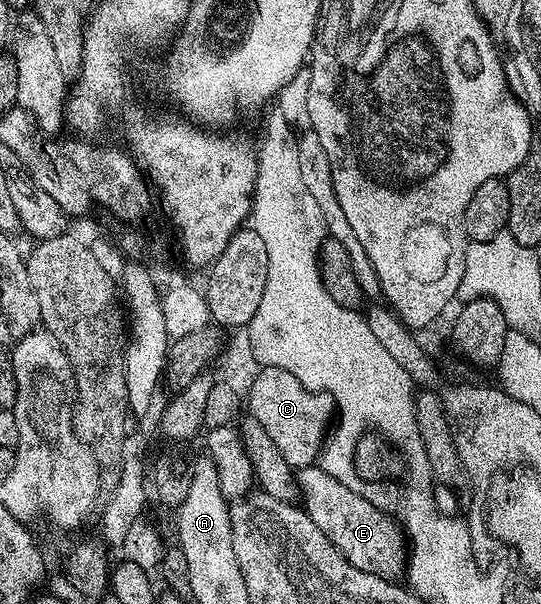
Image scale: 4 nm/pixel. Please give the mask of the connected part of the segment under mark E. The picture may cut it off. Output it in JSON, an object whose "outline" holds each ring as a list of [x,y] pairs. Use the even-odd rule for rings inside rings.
{"outline":[[[320,464],[304,465],[295,474],[300,489],[299,501],[311,523],[331,539],[347,560],[377,577],[397,579],[400,573],[402,576],[407,565],[407,541],[403,533],[401,538],[400,531],[396,529],[398,526],[388,512],[377,509],[361,495],[355,495],[351,487],[343,487],[343,483],[327,475]]]}

